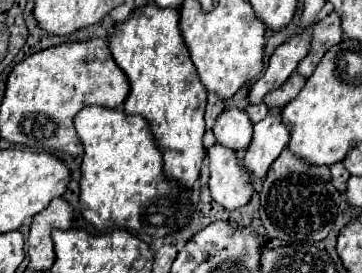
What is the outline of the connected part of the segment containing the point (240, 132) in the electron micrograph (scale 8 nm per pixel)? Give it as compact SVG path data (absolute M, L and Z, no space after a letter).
M225 109L217 117L213 133L219 145L237 151L237 149L247 149L247 145L251 143L253 125L243 109Z

